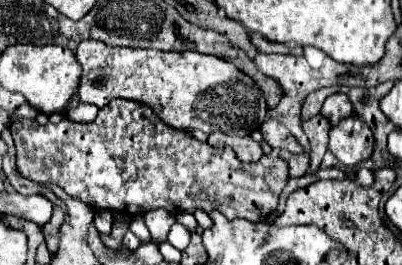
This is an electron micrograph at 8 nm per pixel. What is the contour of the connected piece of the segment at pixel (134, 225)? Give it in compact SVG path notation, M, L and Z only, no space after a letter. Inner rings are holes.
M135 216L130 224L130 230L141 240L142 243L150 241L150 232L144 224L143 216Z

